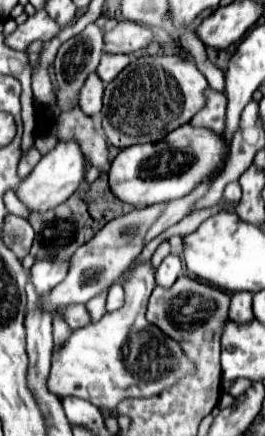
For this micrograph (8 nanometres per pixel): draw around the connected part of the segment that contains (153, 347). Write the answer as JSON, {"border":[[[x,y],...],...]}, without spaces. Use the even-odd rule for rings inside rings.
{"border":[[[136,262],[122,286],[126,304],[102,316],[98,324],[74,330],[58,354],[52,356],[48,386],[58,398],[78,396],[100,410],[114,412],[126,398],[156,396],[168,386],[174,386],[184,374],[192,374],[192,362],[188,362],[180,344],[168,338],[158,326],[146,322],[148,298],[156,286],[152,262]]]}

